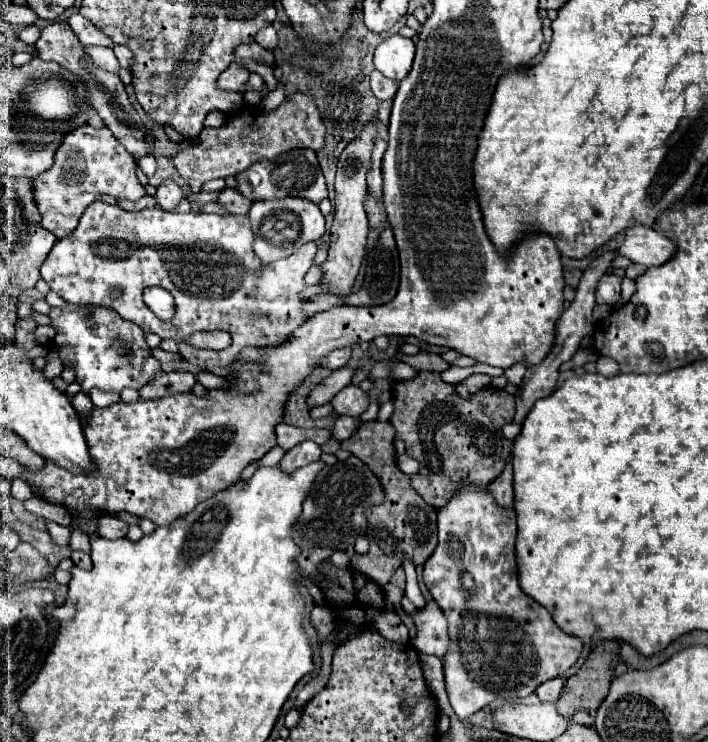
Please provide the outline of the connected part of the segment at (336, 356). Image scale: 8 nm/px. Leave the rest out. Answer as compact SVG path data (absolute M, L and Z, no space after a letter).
M349 347L335 349L335 351L331 351L325 359L321 359L321 367L327 367L327 369L339 369L339 367L345 367L349 359L351 359L351 349L349 349Z

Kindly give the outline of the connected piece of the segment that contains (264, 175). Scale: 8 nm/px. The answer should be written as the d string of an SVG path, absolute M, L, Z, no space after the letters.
M295 149L279 155L275 161L259 161L247 171L237 175L237 191L241 191L247 199L285 199L285 197L301 197L313 203L321 203L327 199L325 177L321 173L315 151L311 149Z

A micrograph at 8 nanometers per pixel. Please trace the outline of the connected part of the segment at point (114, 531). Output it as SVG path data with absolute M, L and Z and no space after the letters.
M101 515L99 517L99 533L107 539L119 539L119 537L125 537L127 535L127 525L119 519L113 519L111 515Z

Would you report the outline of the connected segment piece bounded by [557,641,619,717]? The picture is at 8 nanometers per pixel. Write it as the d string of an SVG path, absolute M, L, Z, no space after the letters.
M601 641L591 651L591 655L585 661L585 665L575 675L571 675L565 681L565 689L563 689L563 693L561 693L559 701L557 701L559 713L565 715L565 717L571 717L577 709L595 711L601 705L601 701L607 697L607 693L609 693L609 685L611 685L617 661L619 661L619 641Z

